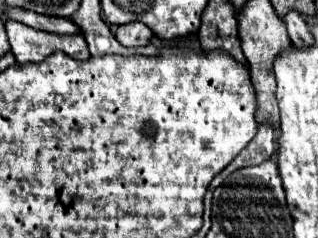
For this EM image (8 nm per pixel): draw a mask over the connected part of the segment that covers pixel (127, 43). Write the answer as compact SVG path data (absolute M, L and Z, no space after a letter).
M134 21L134 23L128 23L128 25L120 25L114 35L124 47L144 47L154 37L154 33L146 25L140 25L140 21Z

